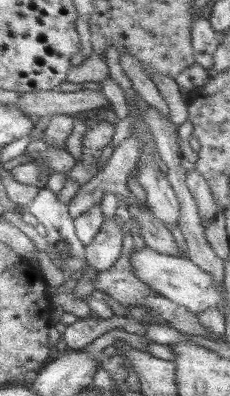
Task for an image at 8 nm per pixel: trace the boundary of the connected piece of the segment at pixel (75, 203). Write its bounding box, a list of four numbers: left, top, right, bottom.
[67,134,141,220]

